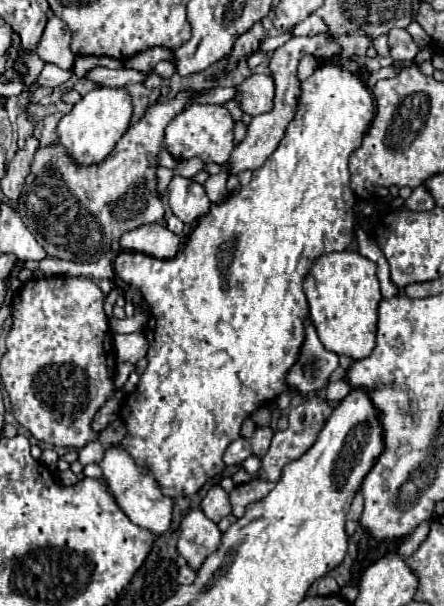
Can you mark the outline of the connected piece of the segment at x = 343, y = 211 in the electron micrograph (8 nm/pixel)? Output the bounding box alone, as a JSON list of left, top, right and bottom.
[114,65,374,497]

